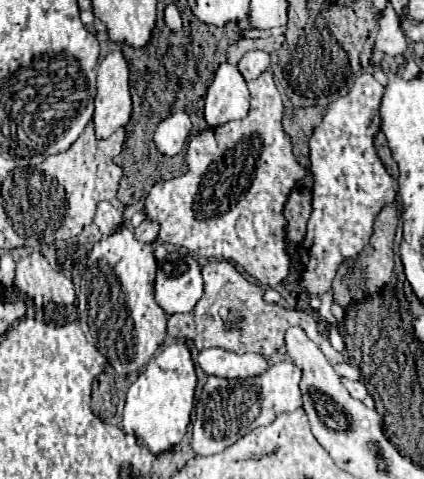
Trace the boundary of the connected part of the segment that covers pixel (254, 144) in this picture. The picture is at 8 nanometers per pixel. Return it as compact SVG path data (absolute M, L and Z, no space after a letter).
M263 72L259 78L251 80L249 82L249 92L251 92L251 110L249 110L249 116L243 118L243 120L233 120L233 122L227 122L227 124L221 124L217 128L211 128L211 130L205 130L201 134L197 134L195 138L191 138L189 146L187 146L187 174L181 176L181 178L173 178L173 180L167 180L167 182L159 182L157 186L153 186L145 198L145 206L147 206L147 216L157 220L161 230L159 230L159 240L167 242L167 244L175 244L175 246L185 246L191 254L203 258L203 260L209 260L209 258L223 258L223 260L231 260L235 262L237 266L241 266L249 276L253 276L261 286L271 286L275 288L279 282L283 282L289 274L289 256L287 256L287 220L283 216L283 206L287 202L287 196L289 192L293 190L293 186L307 176L307 168L301 166L297 162L297 158L293 156L293 150L291 150L291 138L289 134L283 130L281 126L281 118L283 118L283 100L281 100L281 94L273 82L273 76L271 72Z

